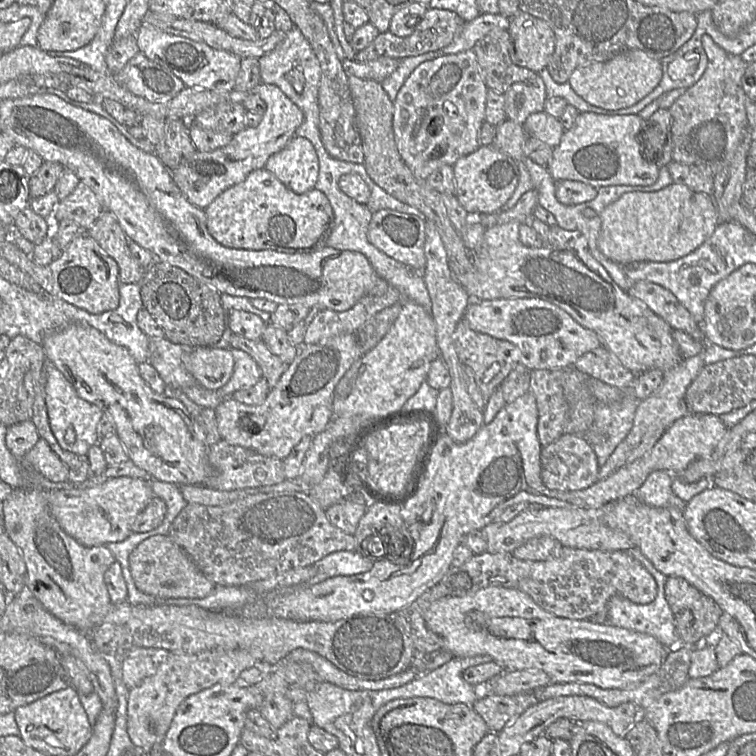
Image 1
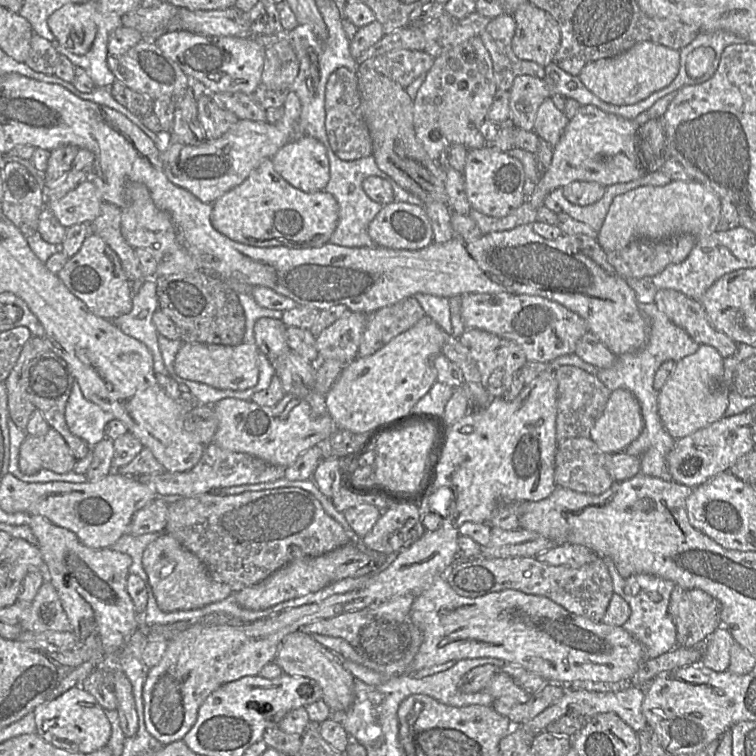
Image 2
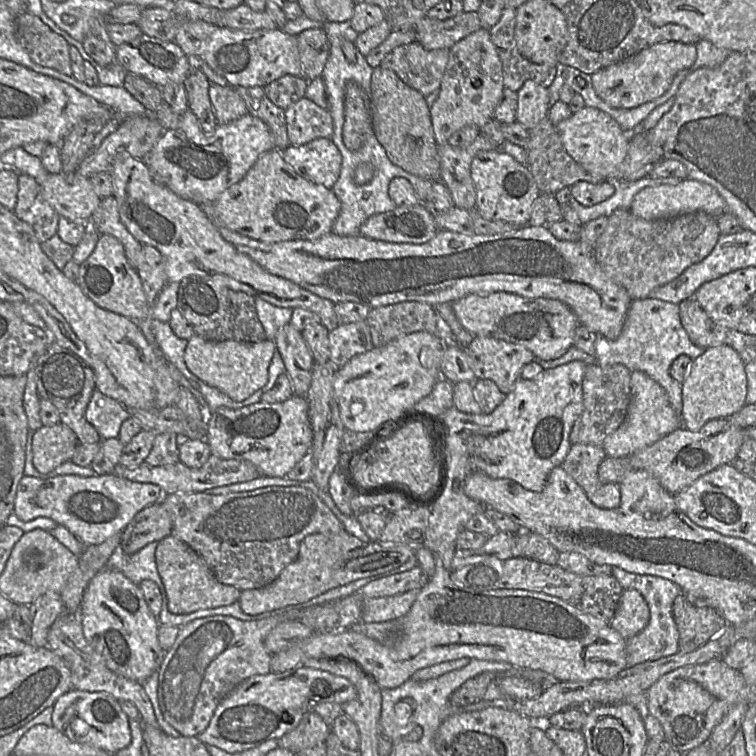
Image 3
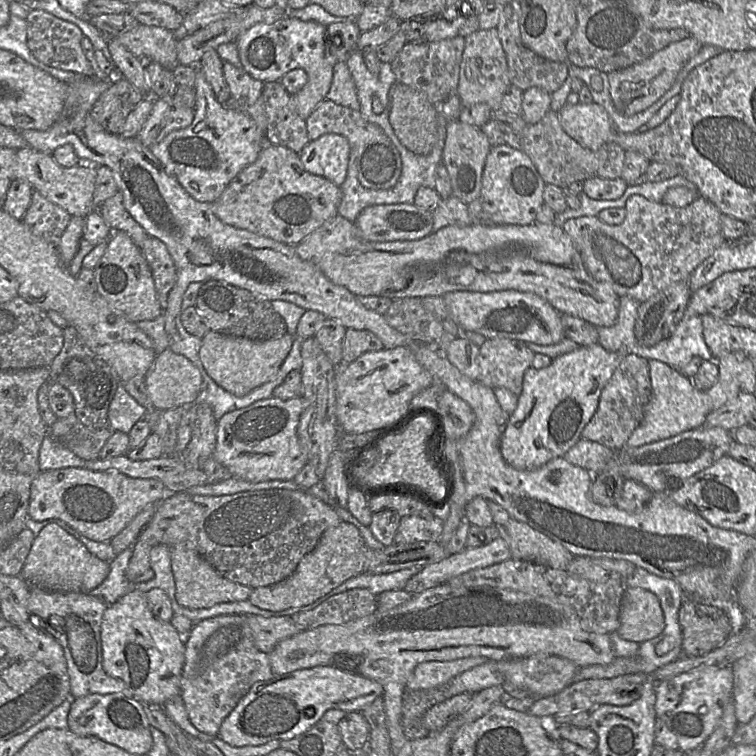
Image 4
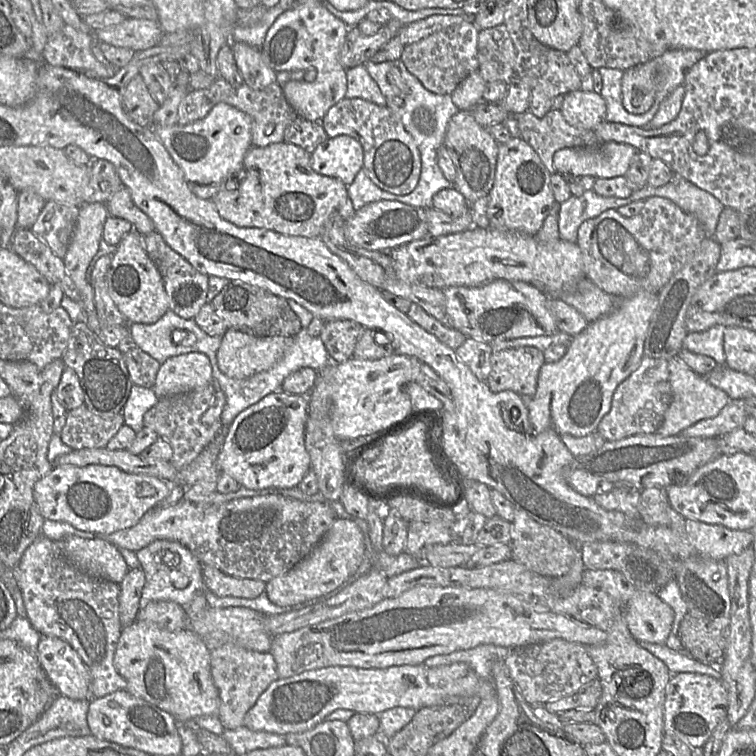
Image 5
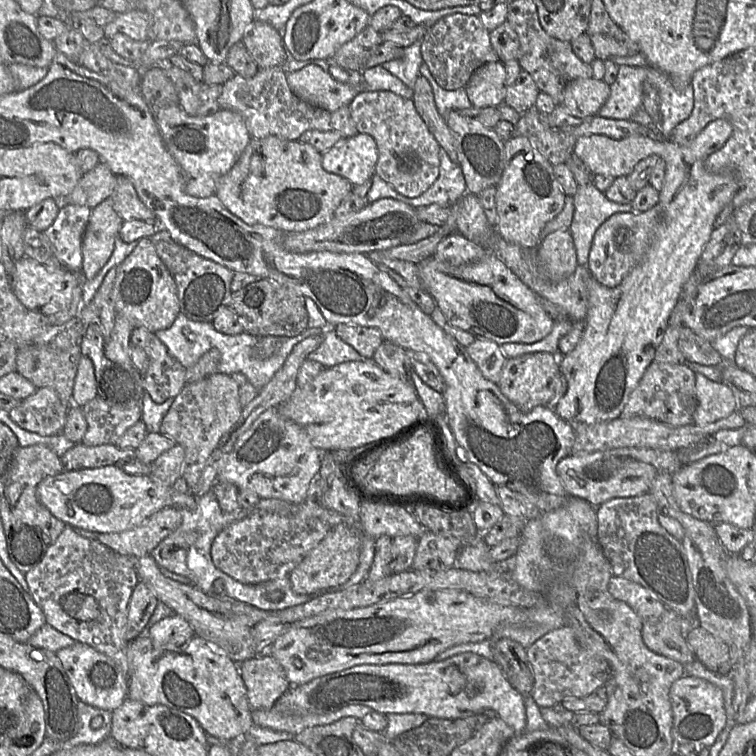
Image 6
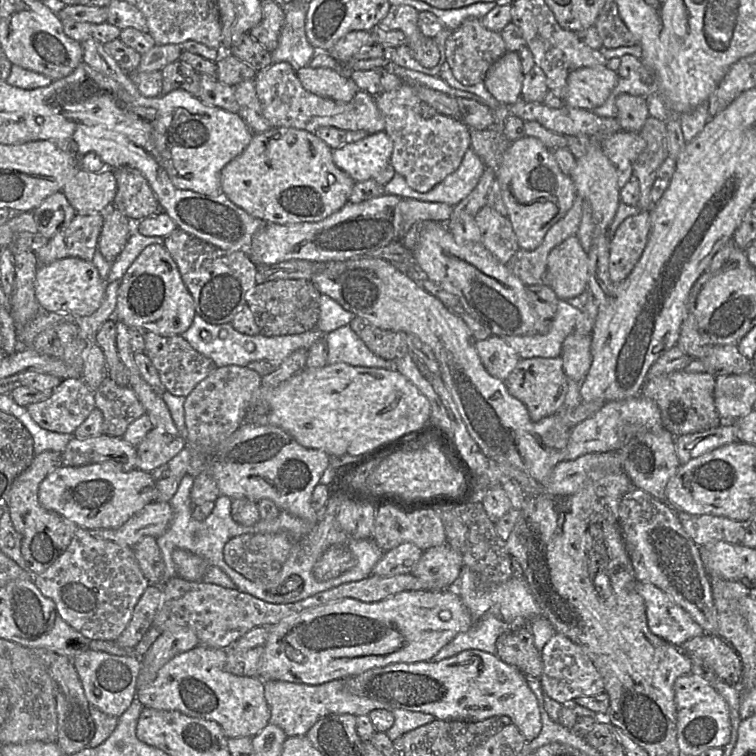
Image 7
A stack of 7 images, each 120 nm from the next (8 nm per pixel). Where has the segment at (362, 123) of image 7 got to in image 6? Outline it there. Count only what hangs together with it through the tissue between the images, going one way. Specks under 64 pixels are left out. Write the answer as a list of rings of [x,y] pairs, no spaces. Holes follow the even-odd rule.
[[[283,66],[260,69],[252,78],[244,78],[236,74],[222,85],[207,85],[202,83],[199,92],[199,101],[200,105],[196,109],[195,115],[186,113],[191,116],[208,116],[217,112],[220,107],[233,110],[243,117],[252,138],[265,138],[273,135],[286,140],[298,140],[301,134],[307,130],[336,131],[342,136],[347,137],[359,133],[351,118],[349,105],[343,105],[335,111],[328,111],[301,100],[290,89],[287,82],[287,72]]]

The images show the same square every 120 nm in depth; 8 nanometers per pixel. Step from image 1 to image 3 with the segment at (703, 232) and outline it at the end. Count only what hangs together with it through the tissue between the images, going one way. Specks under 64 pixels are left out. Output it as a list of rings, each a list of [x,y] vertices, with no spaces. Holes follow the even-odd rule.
[[[687,178],[676,185],[663,184],[643,188],[634,196],[629,210],[635,216],[646,220],[665,219],[697,211],[718,219],[726,211],[726,203],[709,184]]]

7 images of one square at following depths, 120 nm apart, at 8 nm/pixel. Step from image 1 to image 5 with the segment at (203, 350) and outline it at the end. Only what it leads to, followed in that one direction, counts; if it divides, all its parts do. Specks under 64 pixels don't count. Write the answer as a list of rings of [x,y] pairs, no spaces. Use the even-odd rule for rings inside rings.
[[[228,329],[223,334],[221,345],[217,351],[218,368],[230,379],[246,379],[271,368],[283,357],[288,348],[293,345],[293,341],[294,337],[261,337],[239,330]]]

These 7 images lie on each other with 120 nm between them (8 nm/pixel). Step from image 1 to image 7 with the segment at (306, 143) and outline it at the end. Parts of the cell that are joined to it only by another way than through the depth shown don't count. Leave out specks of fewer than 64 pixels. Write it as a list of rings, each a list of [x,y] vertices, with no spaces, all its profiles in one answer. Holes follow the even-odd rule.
[[[384,131],[344,144],[332,152],[334,164],[355,182],[375,177],[391,159],[393,141]]]

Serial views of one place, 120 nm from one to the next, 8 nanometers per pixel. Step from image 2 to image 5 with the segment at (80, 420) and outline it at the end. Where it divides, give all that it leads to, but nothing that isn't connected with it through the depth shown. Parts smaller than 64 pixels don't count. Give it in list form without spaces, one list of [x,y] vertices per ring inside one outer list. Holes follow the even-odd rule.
[[[133,385],[128,400],[122,410],[124,425],[131,427],[136,433],[141,431],[145,427],[144,415],[159,400],[152,388]]]

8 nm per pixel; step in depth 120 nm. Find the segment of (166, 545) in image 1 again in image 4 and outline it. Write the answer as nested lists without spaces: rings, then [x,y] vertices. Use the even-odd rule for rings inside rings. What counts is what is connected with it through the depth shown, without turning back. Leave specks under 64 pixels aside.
[[[182,545],[170,546],[176,602],[188,609],[211,608],[216,604],[248,600],[254,588],[223,577],[200,554]]]

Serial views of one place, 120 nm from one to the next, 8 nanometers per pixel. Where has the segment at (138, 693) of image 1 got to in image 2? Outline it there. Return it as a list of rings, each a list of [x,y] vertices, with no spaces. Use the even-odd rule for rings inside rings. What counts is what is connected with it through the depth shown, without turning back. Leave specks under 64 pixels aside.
[[[355,589],[299,607],[284,609],[271,616],[237,626],[206,626],[193,623],[168,642],[161,660],[150,668],[143,686],[143,726],[162,745],[182,740],[197,720],[198,710],[205,699],[220,686],[242,677],[257,675],[270,662],[274,662],[280,643],[288,634],[317,620],[332,618],[350,611],[358,611],[373,605],[372,597]]]

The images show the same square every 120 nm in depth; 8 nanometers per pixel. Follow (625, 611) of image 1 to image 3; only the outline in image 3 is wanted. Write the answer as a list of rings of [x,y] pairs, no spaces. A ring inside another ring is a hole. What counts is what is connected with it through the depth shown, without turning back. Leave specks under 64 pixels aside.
[[[612,567],[611,575],[621,584],[623,589],[636,589],[645,598],[649,610],[648,625],[637,635],[626,639],[626,667],[658,660],[671,656],[679,651],[679,631],[673,617],[672,606],[676,597],[682,593],[674,582],[654,575],[641,575],[627,572],[619,567]]]

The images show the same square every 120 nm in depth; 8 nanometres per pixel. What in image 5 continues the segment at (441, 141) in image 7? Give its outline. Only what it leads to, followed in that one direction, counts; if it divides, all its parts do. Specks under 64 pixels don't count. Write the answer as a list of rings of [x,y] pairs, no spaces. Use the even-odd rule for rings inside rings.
[[[344,98],[329,108],[320,123],[328,137],[348,135],[361,143],[363,170],[376,186],[395,195],[406,195],[415,189],[421,174],[420,152],[392,109],[362,98]]]

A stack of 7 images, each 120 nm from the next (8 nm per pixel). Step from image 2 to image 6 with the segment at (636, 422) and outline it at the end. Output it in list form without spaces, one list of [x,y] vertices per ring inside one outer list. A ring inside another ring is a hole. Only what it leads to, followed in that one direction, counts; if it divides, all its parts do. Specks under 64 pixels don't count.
[[[700,373],[695,374],[698,406],[693,415],[693,424],[712,423],[741,409],[733,392],[725,383],[714,382]]]

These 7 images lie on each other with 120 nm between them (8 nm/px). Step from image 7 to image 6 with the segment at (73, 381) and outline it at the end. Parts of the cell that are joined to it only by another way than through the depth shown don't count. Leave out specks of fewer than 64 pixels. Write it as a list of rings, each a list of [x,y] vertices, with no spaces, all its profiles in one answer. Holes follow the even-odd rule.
[[[43,387],[8,412],[11,420],[21,428],[50,436],[63,433],[68,411],[69,407],[62,403],[53,388]]]

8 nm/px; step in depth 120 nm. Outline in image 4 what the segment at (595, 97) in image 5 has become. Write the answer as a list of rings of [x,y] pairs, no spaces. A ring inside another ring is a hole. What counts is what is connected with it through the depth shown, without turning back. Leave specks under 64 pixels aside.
[[[595,102],[566,103],[559,111],[559,121],[571,138],[590,150],[614,141],[616,131],[609,114]]]

